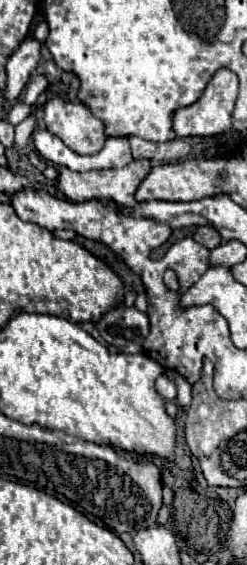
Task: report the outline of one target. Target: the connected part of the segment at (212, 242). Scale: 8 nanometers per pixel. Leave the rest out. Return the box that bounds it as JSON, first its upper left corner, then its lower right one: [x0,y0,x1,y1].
[193,225,221,249]

